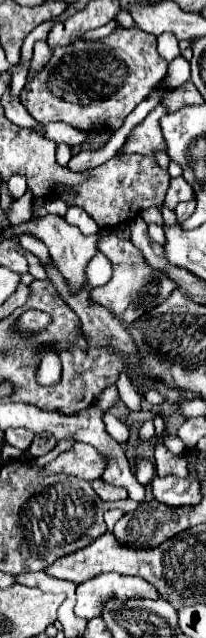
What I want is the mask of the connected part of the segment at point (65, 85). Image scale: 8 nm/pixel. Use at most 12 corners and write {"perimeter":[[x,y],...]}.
{"perimeter":[[135,27],[57,47],[19,99],[41,125],[117,131],[163,85]]}

